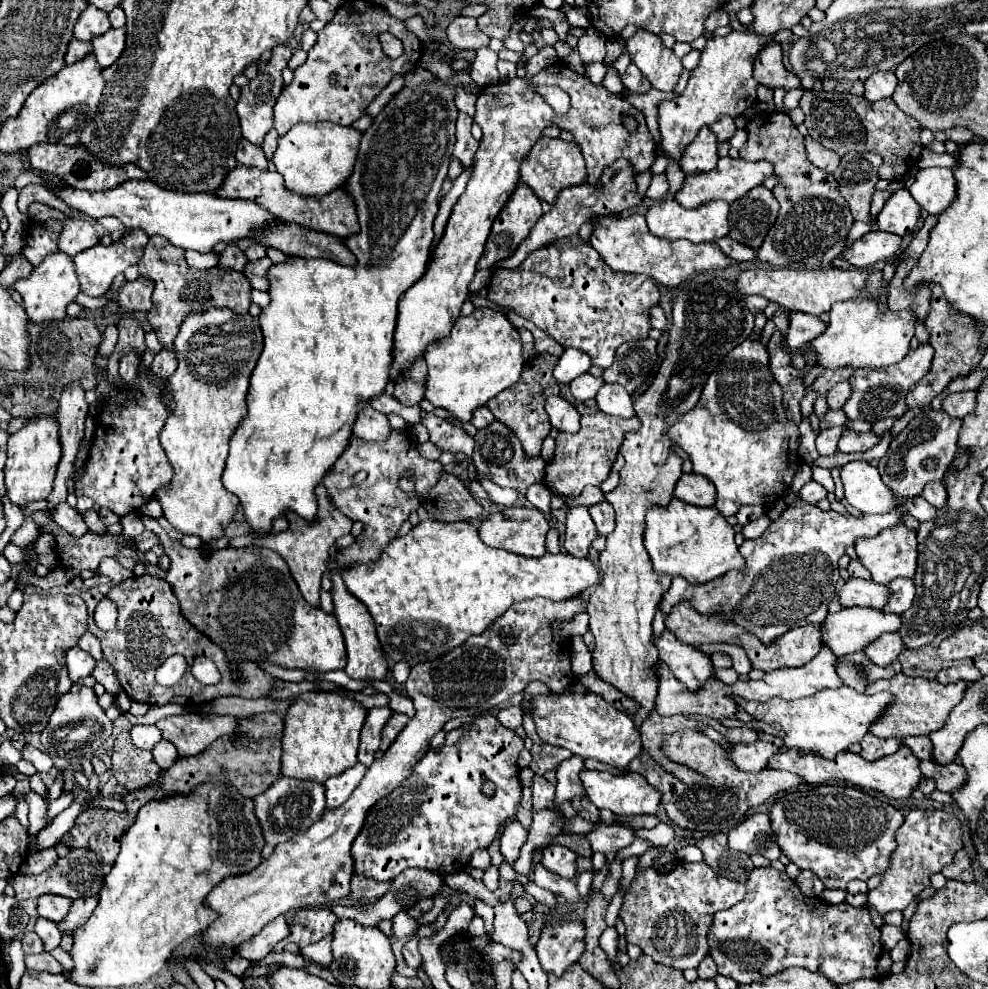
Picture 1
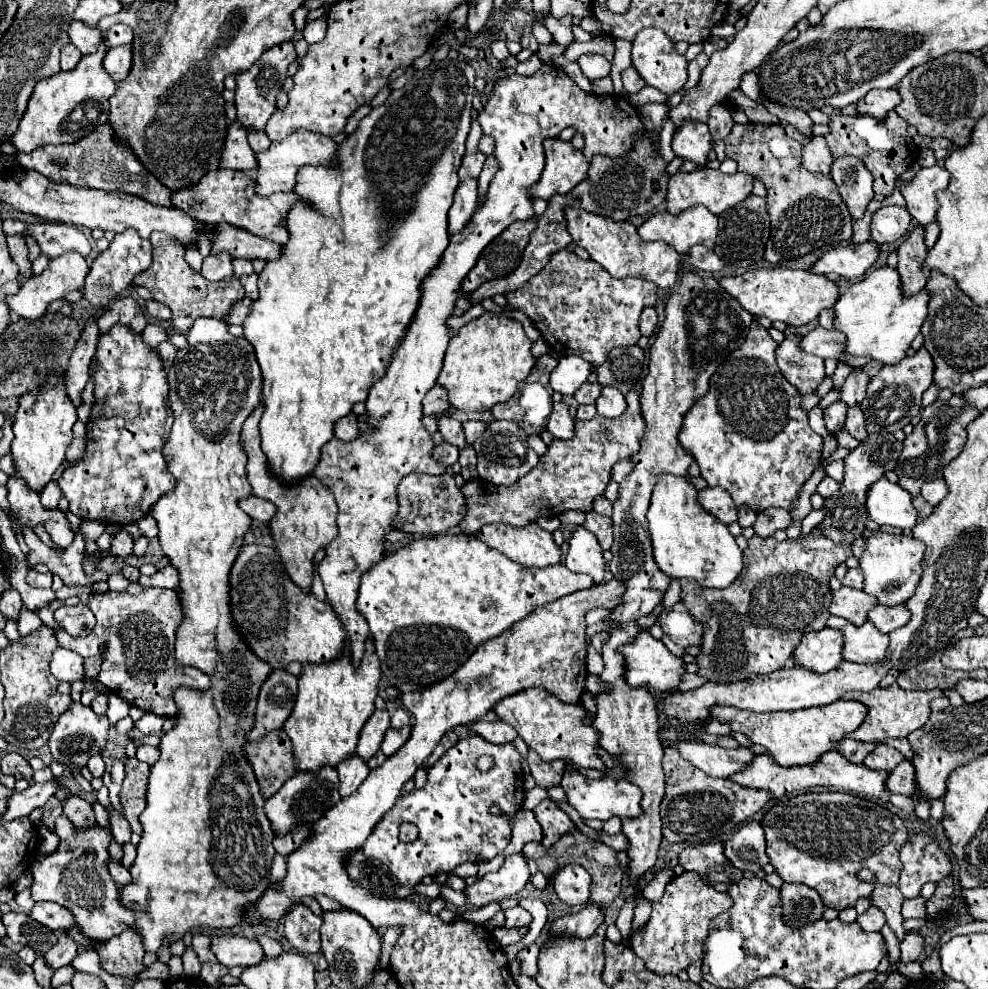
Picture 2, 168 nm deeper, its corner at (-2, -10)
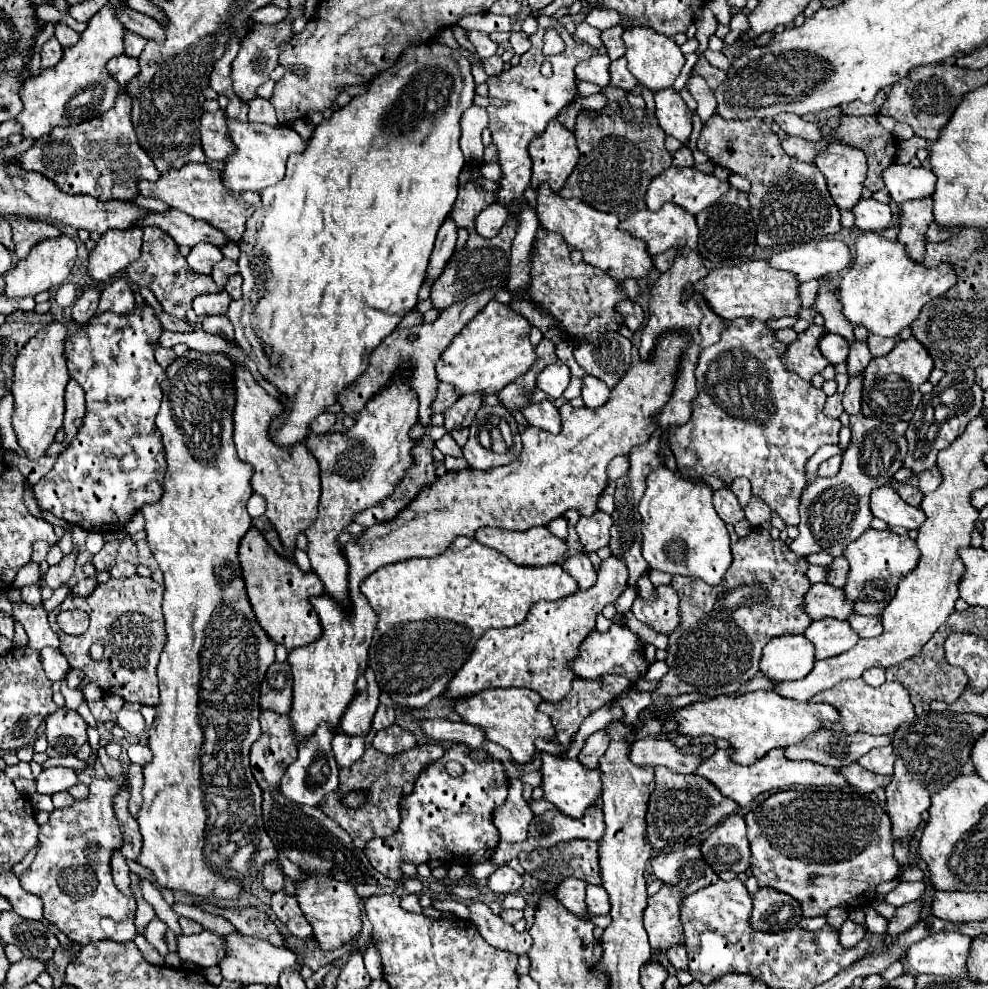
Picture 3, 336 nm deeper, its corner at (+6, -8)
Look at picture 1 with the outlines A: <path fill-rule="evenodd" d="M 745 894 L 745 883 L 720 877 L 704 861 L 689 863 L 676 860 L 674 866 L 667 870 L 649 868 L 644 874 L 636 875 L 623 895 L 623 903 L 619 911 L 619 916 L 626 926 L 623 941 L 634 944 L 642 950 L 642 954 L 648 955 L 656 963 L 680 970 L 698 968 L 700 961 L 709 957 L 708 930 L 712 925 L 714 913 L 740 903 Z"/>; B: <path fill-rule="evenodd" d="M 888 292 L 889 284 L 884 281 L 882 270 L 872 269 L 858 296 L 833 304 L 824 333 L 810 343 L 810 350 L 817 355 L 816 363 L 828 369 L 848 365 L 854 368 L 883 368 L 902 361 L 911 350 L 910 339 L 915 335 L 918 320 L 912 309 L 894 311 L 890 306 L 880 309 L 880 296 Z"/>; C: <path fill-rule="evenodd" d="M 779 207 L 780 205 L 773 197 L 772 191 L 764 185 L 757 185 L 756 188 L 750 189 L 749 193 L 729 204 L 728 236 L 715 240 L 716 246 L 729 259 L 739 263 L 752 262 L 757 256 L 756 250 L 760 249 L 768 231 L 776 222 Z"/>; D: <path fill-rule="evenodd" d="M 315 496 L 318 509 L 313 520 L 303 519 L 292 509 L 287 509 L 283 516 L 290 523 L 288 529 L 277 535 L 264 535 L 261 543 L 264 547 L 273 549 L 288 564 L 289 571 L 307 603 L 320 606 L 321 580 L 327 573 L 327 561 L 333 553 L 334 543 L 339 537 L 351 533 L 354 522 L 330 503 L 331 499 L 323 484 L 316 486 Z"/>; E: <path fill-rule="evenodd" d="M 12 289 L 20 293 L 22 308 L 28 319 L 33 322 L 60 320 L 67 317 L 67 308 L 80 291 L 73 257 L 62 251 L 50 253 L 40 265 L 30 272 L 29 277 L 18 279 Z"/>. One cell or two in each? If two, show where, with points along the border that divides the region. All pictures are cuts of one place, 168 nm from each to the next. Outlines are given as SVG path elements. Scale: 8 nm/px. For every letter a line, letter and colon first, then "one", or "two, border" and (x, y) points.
A: one
B: one
C: two, border (726, 236), (741, 244), (745, 244), (755, 251)
D: one
E: one

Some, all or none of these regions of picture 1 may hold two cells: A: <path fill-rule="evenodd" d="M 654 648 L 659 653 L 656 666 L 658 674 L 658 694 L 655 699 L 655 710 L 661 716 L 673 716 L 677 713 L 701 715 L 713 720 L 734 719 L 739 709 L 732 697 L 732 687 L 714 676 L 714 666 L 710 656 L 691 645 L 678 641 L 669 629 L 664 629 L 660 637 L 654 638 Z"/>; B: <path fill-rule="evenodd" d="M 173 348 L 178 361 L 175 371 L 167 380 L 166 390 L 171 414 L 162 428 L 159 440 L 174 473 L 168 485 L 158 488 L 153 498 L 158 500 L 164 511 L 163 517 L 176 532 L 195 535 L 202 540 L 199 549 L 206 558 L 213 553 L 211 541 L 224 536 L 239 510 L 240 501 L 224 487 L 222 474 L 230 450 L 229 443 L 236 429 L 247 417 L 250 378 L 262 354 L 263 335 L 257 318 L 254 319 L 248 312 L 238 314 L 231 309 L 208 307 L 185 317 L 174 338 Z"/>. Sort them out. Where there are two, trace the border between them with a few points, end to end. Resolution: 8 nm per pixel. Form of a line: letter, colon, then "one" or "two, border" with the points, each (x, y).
A: two, border (659, 662), (662, 661), (675, 677), (690, 690), (700, 689), (710, 677), (714, 678)
B: one

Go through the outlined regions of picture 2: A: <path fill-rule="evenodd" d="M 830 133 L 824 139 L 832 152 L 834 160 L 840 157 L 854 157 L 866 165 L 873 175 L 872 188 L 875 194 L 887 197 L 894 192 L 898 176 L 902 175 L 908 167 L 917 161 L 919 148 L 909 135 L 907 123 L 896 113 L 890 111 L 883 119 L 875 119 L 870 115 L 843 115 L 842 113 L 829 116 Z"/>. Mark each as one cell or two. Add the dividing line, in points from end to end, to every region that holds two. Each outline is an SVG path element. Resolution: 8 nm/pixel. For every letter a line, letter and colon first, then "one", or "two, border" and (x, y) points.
A: one

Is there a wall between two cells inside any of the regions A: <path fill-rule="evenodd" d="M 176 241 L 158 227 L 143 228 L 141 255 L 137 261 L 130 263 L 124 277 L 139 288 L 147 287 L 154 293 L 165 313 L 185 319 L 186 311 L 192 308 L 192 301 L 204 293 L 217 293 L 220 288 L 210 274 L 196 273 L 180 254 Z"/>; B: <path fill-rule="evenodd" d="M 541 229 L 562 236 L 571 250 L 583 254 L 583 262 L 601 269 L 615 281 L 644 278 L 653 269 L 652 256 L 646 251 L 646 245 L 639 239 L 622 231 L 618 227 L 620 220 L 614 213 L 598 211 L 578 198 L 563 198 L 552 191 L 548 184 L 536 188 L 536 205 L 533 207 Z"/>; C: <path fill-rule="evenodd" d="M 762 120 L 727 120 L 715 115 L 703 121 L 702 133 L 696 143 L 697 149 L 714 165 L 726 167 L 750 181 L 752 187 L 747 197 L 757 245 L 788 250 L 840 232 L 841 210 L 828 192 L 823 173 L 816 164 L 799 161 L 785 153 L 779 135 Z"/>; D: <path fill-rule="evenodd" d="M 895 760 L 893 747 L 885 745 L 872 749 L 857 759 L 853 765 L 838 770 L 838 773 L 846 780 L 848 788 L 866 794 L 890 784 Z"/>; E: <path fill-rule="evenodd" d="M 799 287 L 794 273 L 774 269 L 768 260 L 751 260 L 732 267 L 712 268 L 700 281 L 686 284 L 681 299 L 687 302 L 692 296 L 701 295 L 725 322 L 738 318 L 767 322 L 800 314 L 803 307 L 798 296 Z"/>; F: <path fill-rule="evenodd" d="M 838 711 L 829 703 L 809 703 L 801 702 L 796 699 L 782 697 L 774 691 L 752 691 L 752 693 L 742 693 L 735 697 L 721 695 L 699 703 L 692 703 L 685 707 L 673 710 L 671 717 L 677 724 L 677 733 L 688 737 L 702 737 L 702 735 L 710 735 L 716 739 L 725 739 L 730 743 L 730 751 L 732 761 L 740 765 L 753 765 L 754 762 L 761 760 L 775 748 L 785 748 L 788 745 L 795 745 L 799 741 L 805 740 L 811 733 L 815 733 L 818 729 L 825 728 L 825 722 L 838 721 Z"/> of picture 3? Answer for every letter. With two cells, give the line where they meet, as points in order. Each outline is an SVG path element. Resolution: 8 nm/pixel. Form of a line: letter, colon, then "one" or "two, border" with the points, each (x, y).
A: one
B: one
C: one
D: two, border (857, 761), (867, 770), (891, 776)
E: one
F: one

